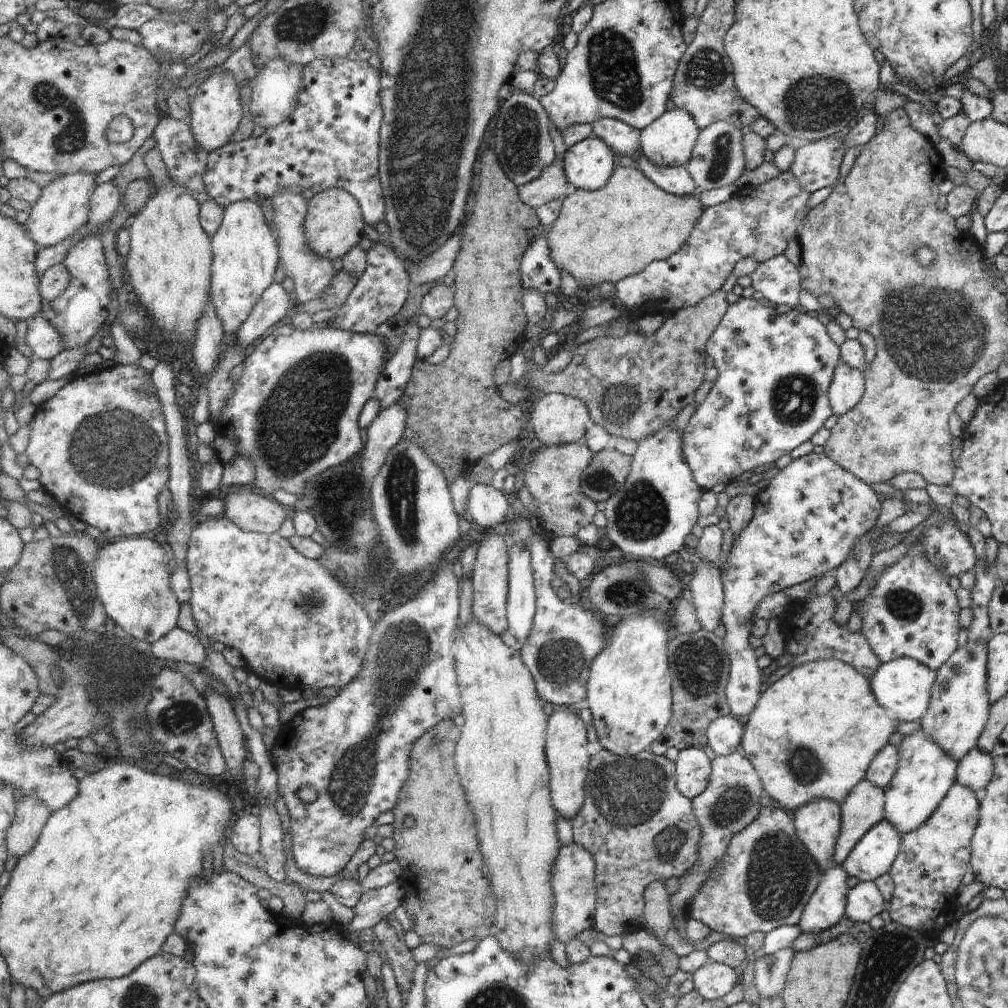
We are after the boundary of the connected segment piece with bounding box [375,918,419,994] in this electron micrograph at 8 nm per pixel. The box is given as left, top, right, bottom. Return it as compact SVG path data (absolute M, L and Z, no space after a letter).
M388 918L376 926L375 934L377 942L396 971L401 988L410 994L415 985L419 965L412 954L412 949L408 948L404 940L398 938L396 930L392 928Z

